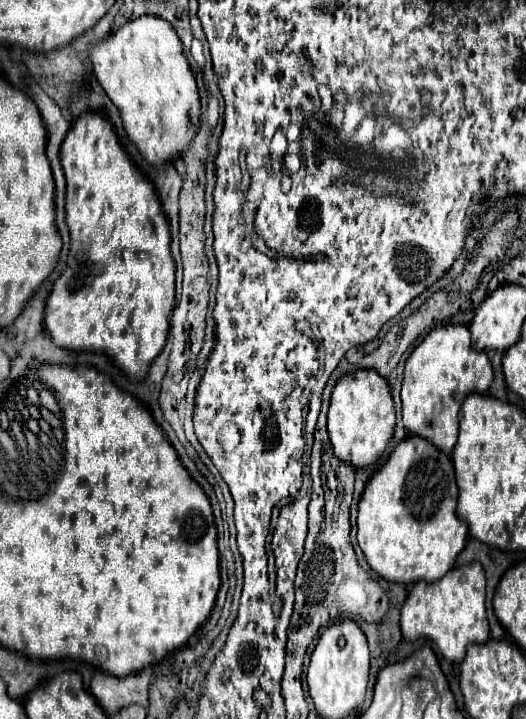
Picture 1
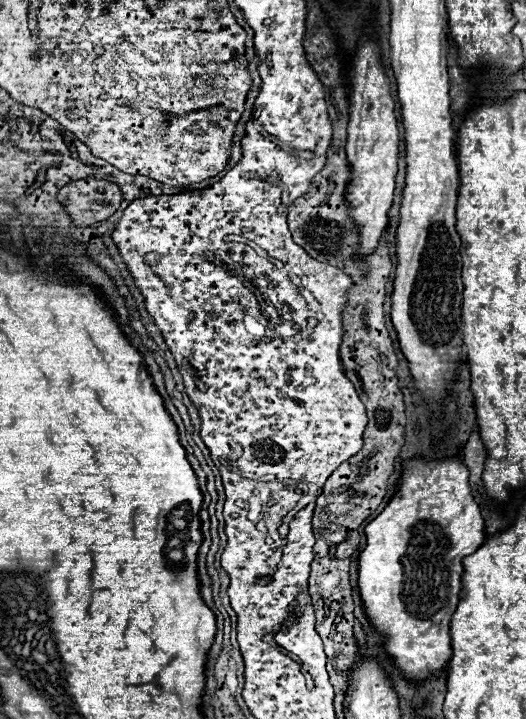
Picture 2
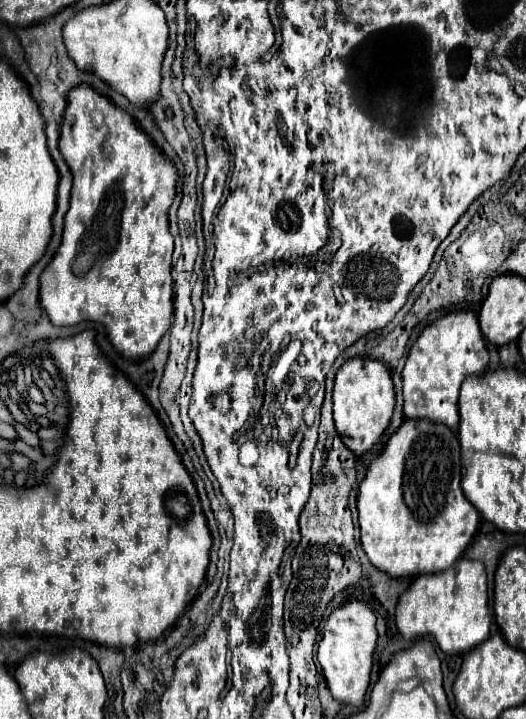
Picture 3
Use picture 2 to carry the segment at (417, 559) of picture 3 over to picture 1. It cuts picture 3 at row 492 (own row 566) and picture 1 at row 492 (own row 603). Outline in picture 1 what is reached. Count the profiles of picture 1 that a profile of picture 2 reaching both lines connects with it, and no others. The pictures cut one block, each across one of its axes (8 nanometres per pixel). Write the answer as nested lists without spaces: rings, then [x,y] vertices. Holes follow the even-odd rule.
[[[420,436],[404,438],[388,456],[386,464],[366,482],[358,504],[358,546],[366,562],[388,582],[410,584],[418,580],[440,580],[456,562],[456,556],[466,546],[468,526],[454,512],[458,504],[458,490],[454,480],[452,460],[434,444]]]

